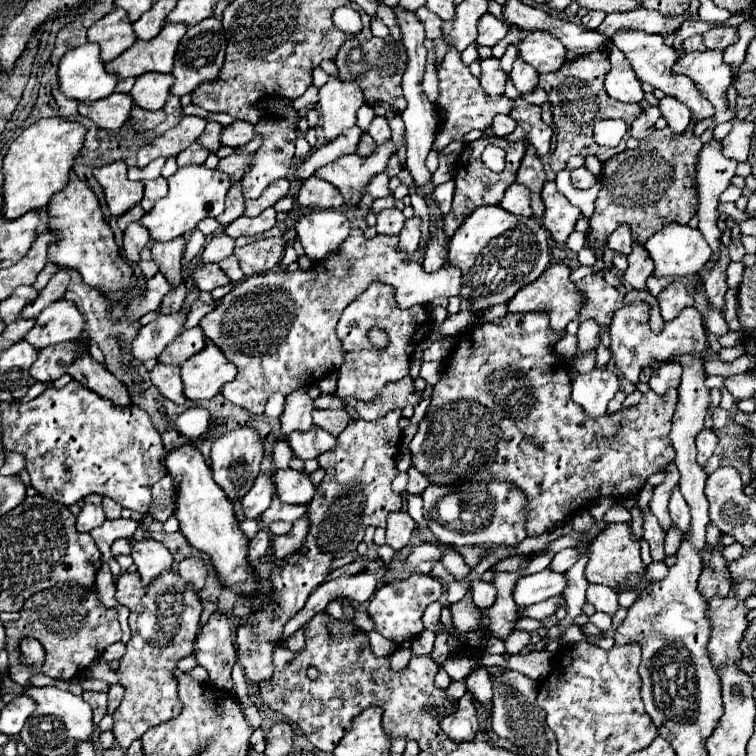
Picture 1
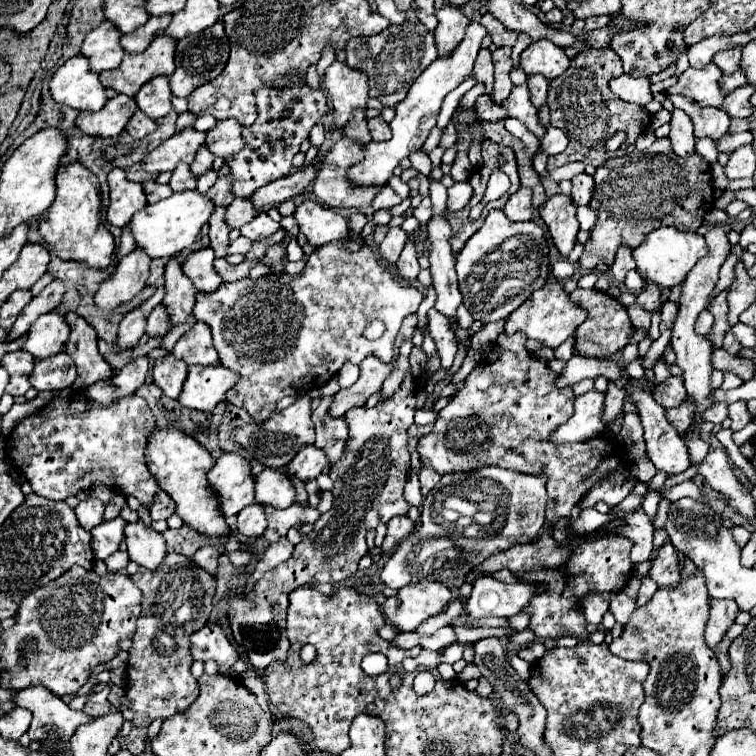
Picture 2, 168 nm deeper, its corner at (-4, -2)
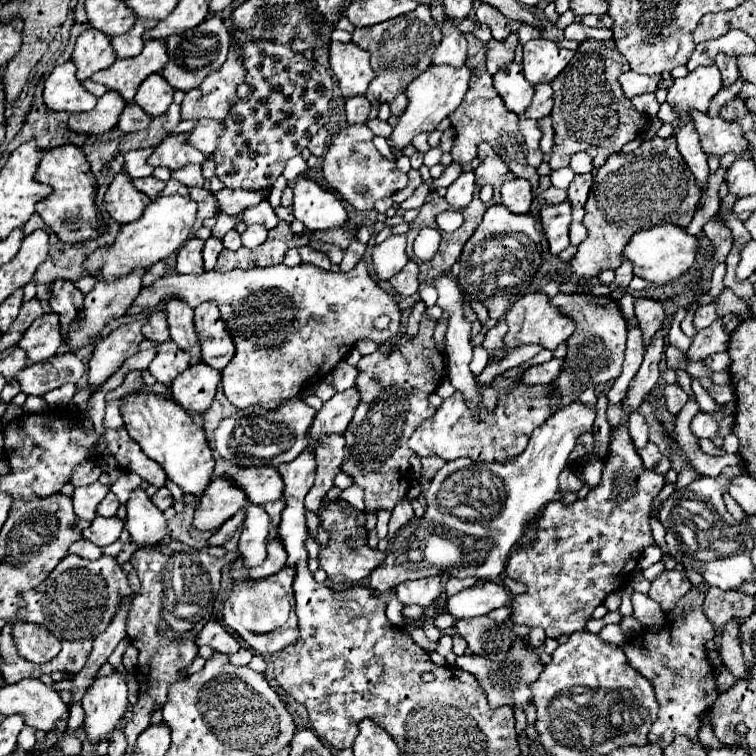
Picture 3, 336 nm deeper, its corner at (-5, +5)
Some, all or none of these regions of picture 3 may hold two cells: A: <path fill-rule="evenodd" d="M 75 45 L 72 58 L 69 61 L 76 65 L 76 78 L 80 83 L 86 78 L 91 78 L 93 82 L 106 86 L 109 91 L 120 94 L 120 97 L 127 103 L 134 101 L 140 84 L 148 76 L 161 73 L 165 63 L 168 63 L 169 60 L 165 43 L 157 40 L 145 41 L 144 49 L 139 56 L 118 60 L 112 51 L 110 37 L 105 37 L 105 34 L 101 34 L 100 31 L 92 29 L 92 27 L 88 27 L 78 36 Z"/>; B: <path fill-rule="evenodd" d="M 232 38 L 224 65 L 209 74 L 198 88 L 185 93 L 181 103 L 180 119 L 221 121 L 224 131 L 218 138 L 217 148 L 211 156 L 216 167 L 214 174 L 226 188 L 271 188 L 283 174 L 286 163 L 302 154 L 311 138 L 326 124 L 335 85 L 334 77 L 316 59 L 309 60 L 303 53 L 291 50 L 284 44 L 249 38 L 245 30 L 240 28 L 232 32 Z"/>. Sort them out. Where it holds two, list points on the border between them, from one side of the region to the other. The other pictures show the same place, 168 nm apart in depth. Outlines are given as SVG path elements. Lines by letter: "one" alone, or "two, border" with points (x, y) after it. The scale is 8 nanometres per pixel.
A: two, border (117, 59), (104, 69), (96, 71), (91, 77)
B: two, border (233, 38), (240, 51), (244, 78), (236, 87), (235, 101), (220, 120)

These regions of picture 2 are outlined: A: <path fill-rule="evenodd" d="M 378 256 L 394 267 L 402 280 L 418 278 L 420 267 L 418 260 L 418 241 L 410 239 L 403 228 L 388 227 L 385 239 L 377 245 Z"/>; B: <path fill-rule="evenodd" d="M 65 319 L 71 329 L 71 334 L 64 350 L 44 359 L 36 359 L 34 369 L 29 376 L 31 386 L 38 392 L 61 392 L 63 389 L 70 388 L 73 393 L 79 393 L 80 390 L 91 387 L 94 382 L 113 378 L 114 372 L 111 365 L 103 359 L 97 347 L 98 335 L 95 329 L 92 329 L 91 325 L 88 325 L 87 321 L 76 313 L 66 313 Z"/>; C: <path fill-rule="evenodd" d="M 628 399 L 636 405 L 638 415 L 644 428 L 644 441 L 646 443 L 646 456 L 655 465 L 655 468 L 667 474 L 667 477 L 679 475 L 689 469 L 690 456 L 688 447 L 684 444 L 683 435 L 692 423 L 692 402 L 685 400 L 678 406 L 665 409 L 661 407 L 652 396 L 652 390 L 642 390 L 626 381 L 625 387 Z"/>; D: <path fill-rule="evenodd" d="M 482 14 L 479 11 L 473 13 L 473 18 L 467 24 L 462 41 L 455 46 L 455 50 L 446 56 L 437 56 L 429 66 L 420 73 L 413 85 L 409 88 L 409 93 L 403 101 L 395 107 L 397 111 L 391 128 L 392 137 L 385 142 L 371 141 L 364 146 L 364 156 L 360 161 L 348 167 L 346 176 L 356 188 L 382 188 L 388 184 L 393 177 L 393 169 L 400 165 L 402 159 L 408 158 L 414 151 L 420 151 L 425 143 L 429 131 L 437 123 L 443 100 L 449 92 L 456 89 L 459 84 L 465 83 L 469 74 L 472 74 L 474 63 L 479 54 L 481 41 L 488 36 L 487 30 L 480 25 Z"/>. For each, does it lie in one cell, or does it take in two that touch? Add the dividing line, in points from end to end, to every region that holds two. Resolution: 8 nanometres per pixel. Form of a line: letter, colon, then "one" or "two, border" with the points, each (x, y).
A: two, border (409, 238), (405, 241), (394, 267)
B: two, border (63, 350), (70, 356), (75, 365), (76, 376), (70, 387)
C: two, border (665, 409), (663, 416), (666, 421), (682, 435)
D: one

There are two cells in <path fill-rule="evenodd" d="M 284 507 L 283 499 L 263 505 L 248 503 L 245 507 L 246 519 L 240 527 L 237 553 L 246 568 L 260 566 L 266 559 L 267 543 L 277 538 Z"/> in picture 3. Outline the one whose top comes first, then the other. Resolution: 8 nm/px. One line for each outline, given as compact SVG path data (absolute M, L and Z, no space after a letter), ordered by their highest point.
M283 499L266 502L263 504L264 510L270 518L269 534L267 536L267 543L270 543L273 538L277 538L278 526L281 521L281 514L285 507Z
M250 504L245 507L246 519L242 523L237 543L237 553L246 568L260 566L267 555L267 536L270 518L263 505Z

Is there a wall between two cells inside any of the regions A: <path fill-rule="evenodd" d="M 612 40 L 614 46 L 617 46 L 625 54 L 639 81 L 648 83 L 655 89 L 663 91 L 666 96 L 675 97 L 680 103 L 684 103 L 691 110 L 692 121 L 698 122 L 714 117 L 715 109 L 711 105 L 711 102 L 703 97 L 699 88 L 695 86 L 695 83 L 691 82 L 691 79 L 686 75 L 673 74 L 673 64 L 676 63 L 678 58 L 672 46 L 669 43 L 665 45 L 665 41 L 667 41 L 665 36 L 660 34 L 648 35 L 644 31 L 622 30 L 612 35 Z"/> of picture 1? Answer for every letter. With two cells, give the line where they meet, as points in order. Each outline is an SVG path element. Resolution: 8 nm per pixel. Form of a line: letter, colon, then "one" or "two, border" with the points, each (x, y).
A: one

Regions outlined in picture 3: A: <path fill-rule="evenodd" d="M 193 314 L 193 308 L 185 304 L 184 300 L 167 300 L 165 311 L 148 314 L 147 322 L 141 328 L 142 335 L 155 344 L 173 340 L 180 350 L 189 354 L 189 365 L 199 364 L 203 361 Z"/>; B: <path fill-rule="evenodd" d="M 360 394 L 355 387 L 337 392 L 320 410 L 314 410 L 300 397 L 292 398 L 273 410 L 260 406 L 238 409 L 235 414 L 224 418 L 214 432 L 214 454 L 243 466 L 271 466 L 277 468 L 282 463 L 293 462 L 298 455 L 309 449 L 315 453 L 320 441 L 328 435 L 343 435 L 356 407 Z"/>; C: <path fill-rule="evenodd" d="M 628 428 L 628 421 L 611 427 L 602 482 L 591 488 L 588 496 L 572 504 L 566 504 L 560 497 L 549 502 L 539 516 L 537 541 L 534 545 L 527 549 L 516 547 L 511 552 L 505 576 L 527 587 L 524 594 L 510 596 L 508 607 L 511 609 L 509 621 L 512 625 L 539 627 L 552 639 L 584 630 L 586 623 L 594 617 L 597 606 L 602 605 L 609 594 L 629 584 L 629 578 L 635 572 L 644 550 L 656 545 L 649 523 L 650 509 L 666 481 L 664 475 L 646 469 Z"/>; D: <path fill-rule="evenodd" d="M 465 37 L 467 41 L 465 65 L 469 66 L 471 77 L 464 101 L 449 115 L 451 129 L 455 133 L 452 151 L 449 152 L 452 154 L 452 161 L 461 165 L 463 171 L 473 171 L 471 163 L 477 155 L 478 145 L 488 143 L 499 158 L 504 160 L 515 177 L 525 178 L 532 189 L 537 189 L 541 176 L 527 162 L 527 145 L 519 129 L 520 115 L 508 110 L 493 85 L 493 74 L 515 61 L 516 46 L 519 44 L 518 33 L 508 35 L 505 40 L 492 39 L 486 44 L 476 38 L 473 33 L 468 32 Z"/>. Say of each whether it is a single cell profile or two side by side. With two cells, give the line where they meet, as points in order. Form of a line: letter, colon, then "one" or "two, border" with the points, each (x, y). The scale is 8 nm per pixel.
A: two, border (165, 311), (167, 325), (170, 338)
B: two, border (317, 411), (306, 433), (307, 448)
C: one
D: two, border (485, 44), (484, 68), (492, 75)

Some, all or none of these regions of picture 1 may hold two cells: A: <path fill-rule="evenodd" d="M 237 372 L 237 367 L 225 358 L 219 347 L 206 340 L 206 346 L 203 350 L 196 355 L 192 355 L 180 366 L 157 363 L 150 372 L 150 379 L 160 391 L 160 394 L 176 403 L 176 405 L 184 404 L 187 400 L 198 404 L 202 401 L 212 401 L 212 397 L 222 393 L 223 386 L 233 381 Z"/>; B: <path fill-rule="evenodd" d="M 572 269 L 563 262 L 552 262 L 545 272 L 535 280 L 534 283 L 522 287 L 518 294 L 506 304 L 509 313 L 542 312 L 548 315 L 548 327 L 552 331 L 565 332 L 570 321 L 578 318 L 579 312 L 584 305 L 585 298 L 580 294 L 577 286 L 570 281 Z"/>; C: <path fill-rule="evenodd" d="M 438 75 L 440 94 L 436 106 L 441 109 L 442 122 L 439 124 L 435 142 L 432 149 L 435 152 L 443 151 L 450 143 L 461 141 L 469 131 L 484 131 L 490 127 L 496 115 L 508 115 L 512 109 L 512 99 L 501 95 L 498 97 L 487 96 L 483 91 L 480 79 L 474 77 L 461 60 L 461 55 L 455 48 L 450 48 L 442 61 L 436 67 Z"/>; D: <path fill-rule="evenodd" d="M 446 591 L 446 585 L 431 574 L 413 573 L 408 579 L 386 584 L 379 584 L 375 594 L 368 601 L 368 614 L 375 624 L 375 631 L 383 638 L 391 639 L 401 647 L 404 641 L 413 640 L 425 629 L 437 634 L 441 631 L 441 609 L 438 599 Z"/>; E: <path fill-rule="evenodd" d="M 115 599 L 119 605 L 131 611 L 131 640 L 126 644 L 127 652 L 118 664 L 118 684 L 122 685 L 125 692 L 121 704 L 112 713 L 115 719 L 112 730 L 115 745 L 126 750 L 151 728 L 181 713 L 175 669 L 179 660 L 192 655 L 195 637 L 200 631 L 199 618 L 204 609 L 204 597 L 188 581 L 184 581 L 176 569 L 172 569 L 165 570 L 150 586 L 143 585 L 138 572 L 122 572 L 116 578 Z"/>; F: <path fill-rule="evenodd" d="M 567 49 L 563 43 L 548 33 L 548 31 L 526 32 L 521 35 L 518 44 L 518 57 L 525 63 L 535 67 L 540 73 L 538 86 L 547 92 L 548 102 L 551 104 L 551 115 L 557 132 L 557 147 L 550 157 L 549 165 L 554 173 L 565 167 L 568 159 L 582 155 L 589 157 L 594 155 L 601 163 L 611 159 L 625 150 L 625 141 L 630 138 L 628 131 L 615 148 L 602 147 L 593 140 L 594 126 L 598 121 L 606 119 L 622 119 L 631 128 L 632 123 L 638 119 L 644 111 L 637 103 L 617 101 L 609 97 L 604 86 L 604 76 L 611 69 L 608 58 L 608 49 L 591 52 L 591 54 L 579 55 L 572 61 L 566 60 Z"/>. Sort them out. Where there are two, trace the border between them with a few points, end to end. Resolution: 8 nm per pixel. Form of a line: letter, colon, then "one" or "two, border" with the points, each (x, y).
A: two, border (180, 366), (179, 373), (182, 392), (188, 399)
B: one
C: one
D: two, border (436, 602), (431, 603), (423, 611), (421, 620), (425, 628)
E: one
F: two, border (566, 60), (557, 70), (540, 74)

